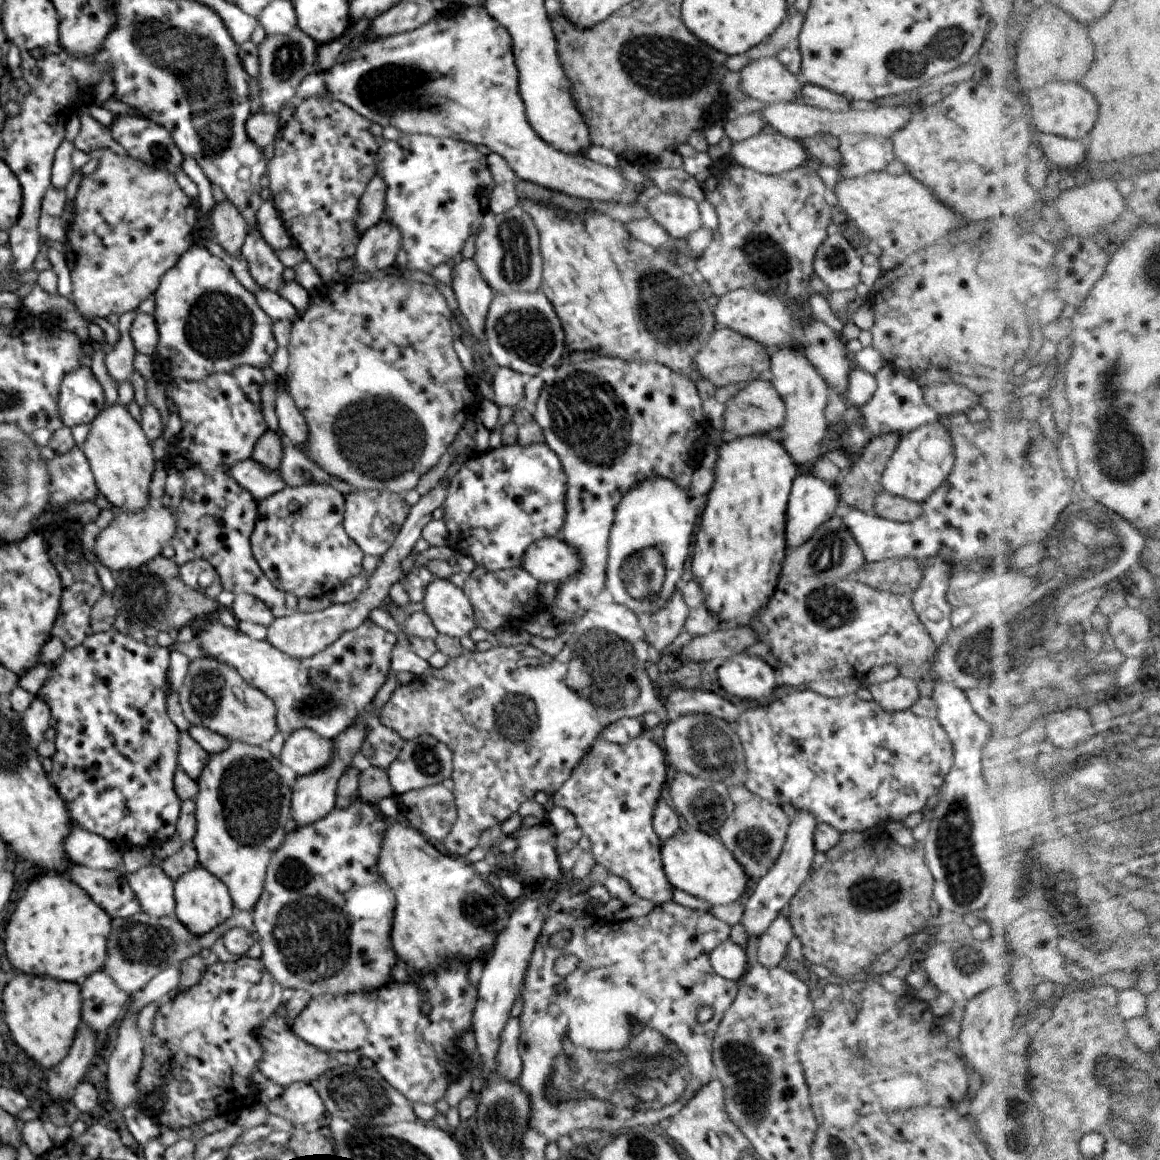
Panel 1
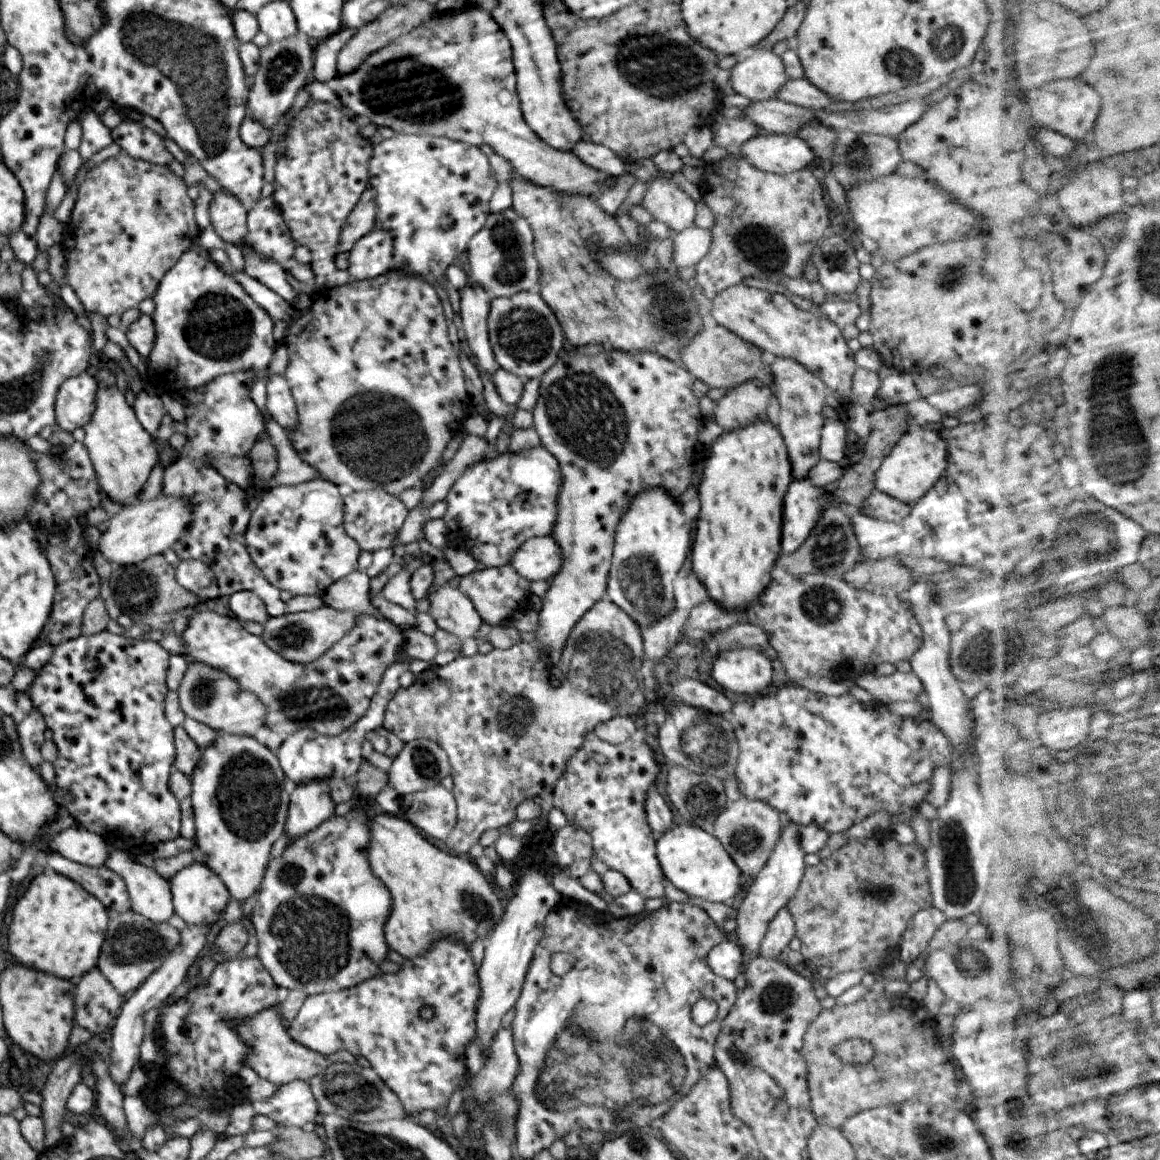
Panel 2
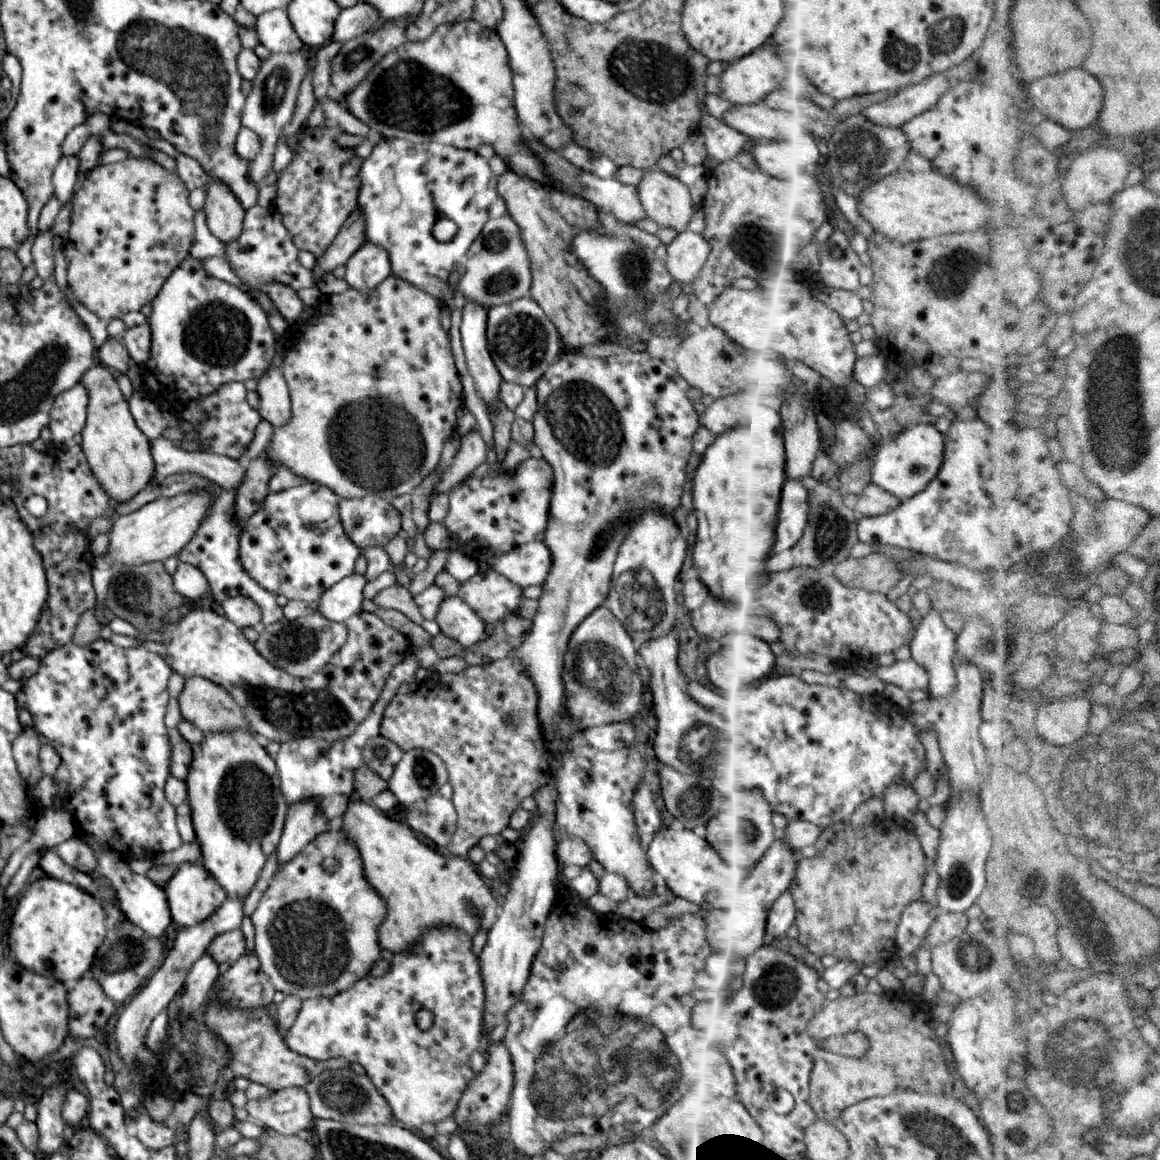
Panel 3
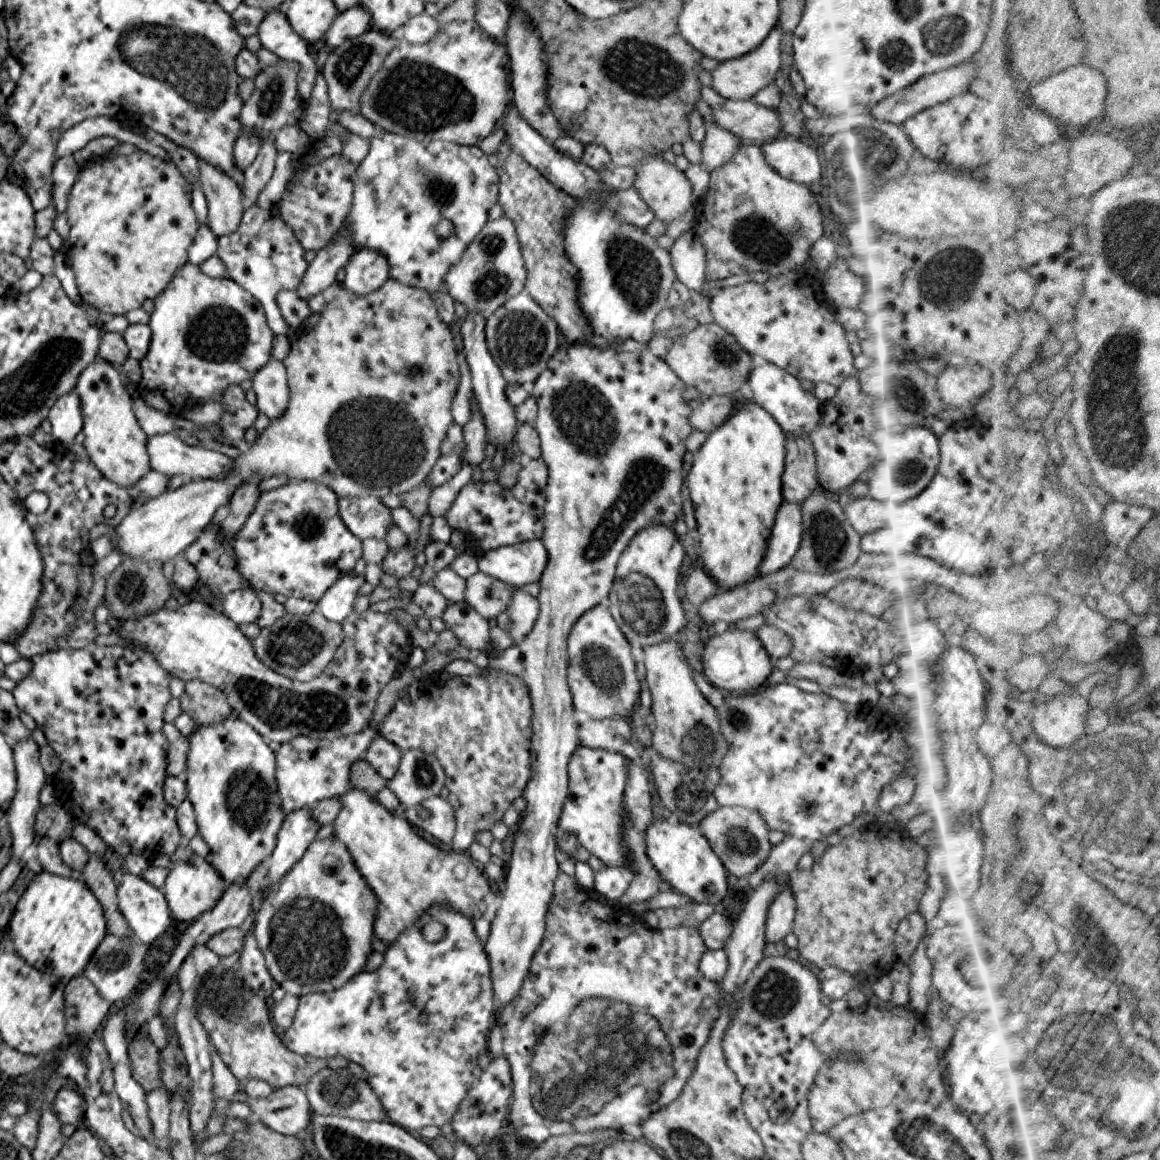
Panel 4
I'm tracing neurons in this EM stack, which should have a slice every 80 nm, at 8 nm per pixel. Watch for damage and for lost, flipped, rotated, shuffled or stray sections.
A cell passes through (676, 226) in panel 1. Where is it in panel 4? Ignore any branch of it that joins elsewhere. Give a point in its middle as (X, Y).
(668, 193)

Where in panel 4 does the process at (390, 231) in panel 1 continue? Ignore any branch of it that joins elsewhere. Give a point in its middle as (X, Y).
(367, 272)

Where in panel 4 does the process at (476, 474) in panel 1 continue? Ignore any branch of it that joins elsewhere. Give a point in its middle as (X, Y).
(483, 511)

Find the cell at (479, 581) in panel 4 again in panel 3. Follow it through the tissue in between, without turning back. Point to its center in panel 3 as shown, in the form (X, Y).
(493, 598)

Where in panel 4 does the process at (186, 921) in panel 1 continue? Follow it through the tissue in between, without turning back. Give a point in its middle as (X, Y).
(193, 886)

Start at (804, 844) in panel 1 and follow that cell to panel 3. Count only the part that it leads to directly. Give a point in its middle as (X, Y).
(774, 876)

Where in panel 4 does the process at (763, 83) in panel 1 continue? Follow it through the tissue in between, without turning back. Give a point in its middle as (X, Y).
(740, 80)

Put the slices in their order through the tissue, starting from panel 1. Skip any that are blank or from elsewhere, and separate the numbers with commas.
1, 2, 3, 4

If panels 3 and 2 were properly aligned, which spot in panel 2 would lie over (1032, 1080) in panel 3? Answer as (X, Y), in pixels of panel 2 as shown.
(1031, 1087)

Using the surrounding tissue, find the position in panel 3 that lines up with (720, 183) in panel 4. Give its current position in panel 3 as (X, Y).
(718, 184)

